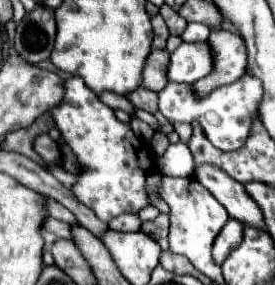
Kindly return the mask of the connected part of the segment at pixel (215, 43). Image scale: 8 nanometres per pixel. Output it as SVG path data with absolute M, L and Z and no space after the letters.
M212 30L206 44L214 54L214 70L210 76L192 84L194 94L204 98L210 90L236 82L246 70L246 48L238 34L228 30Z

